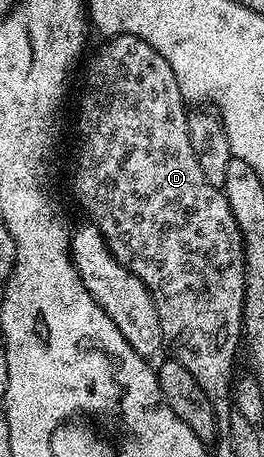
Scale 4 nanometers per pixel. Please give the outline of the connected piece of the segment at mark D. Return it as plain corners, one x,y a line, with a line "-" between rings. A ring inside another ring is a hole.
118,34
110,37
106,46
97,50
97,55
89,62
85,70
85,83
81,86
81,99
77,102
77,142
81,151
77,154
77,167
73,170
73,194
77,197
79,205
85,209
85,214
90,223
99,228
103,237
109,234
106,242
113,238
113,246
109,249
123,263
127,269
149,290
155,304
155,312
159,316
159,329
162,339
173,349
172,357
203,388
203,392
210,398
217,398
217,402
225,402
225,393
231,390
234,381
233,361
237,358
237,345
243,342
242,318
245,308
245,262
244,244
242,234
232,215
231,204
222,187
209,183
207,176
203,176
203,168
199,168
199,160
195,160
195,148
191,148
191,136
187,132
187,103
185,97
179,92
179,84
175,80
175,72
171,72
171,64
147,44
147,40
139,40
134,34

